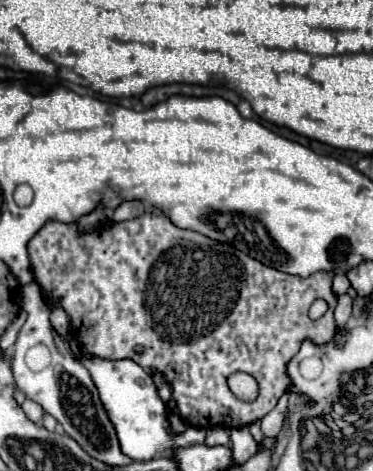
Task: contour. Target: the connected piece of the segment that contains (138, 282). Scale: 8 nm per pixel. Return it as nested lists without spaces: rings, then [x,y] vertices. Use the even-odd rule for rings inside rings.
[[[145,212],[133,220],[115,222],[91,232],[79,232],[77,222],[61,224],[49,220],[29,240],[27,252],[45,298],[53,300],[53,306],[59,304],[65,308],[81,346],[93,356],[131,358],[141,366],[159,370],[173,388],[181,416],[195,428],[223,426],[231,430],[263,418],[289,390],[291,378],[285,368],[301,344],[305,340],[327,344],[335,332],[333,310],[337,298],[331,290],[333,272],[315,272],[305,280],[277,272],[229,244],[177,228],[165,214]],[[317,298],[323,298],[329,310],[323,318],[311,320],[307,312]],[[137,346],[143,346],[141,354],[135,352]],[[235,372],[255,376],[259,382],[259,398],[255,402],[243,402],[229,390],[227,378]]]

